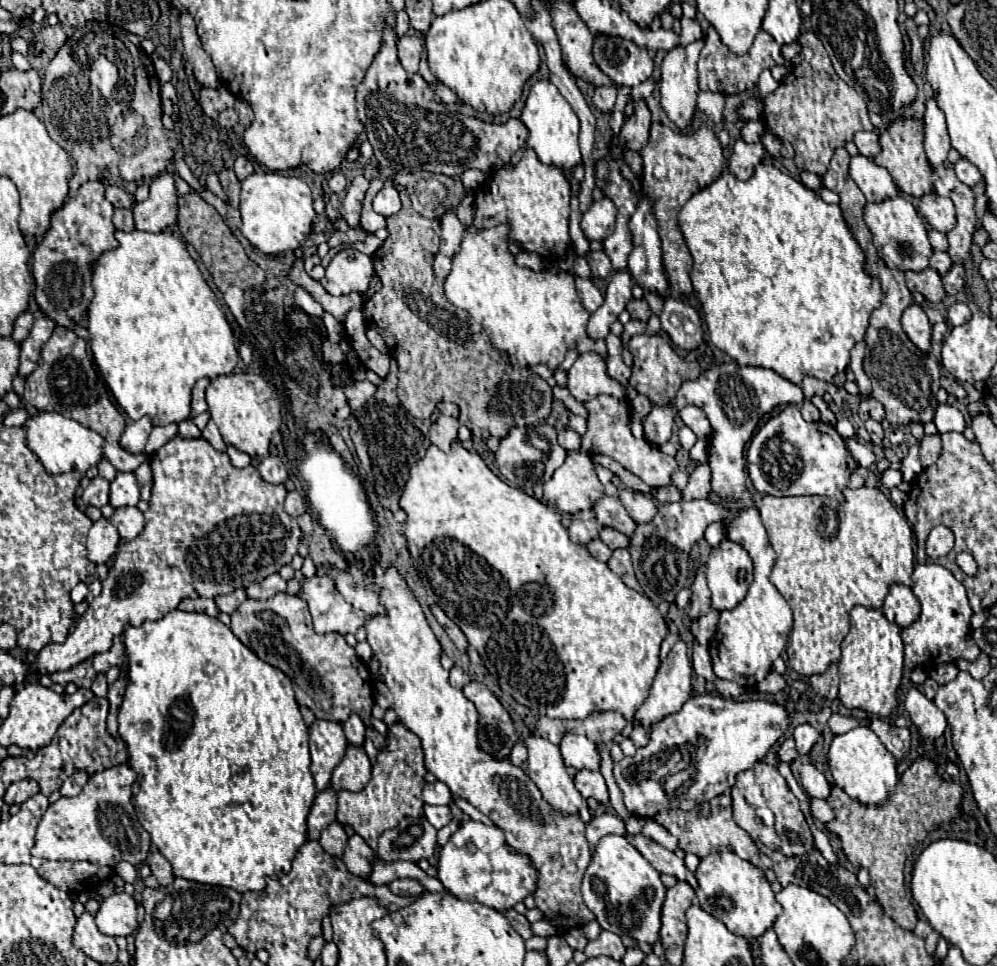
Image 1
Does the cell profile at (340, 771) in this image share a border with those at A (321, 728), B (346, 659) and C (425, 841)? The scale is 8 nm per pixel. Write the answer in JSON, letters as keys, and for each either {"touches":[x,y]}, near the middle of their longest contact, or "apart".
{"A":{"touches":[337,765]},"B":"apart","C":"apart"}

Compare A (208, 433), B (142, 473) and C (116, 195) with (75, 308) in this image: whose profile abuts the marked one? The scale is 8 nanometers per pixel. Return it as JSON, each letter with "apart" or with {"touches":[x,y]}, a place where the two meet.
{"A":"apart","B":"apart","C":{"touches":[107,199]}}

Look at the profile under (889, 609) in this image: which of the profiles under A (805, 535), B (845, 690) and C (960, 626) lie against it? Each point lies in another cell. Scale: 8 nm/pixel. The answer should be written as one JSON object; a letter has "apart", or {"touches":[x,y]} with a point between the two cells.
{"A":{"touches":[889,588]},"B":{"touches":[889,620]},"C":{"touches":[919,605]}}

